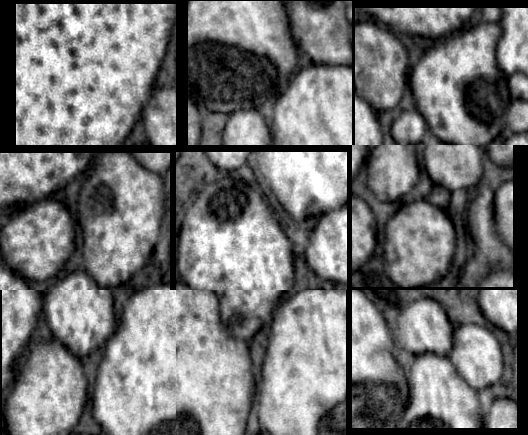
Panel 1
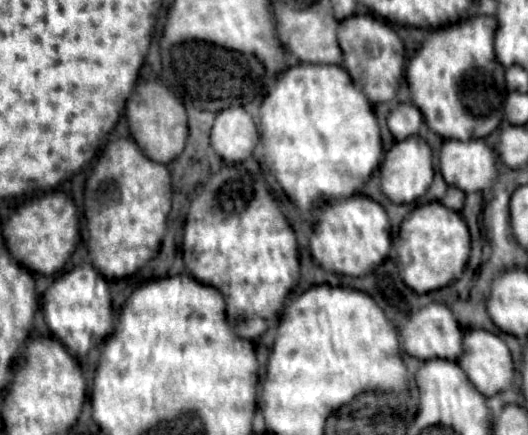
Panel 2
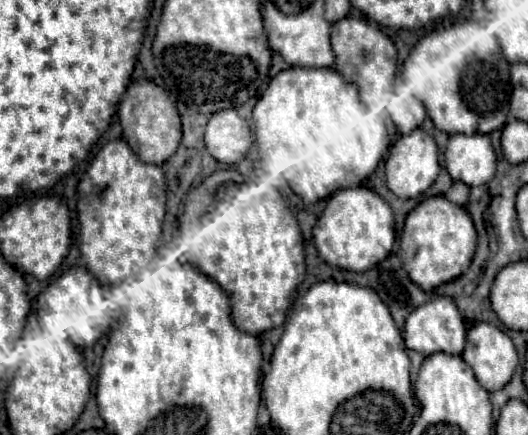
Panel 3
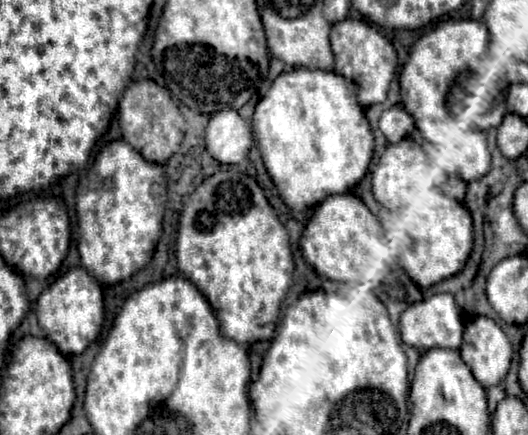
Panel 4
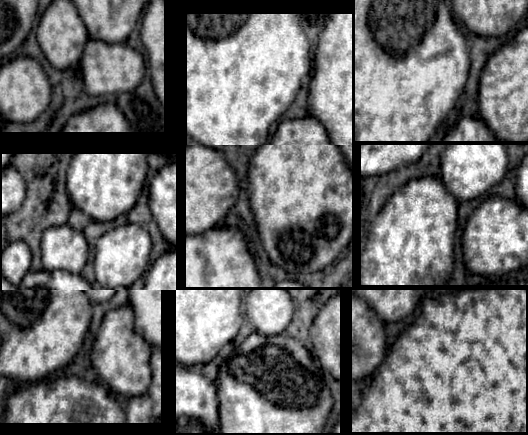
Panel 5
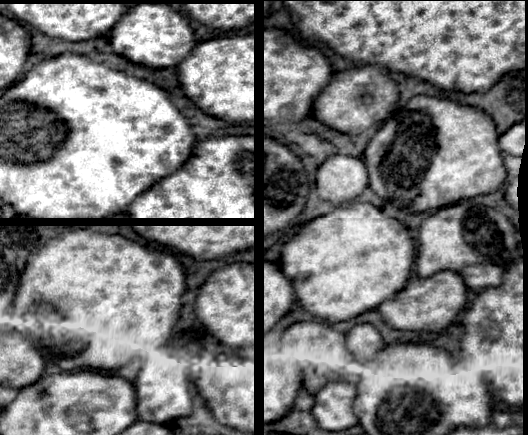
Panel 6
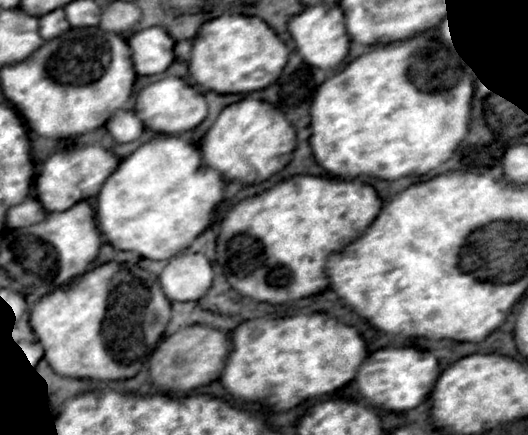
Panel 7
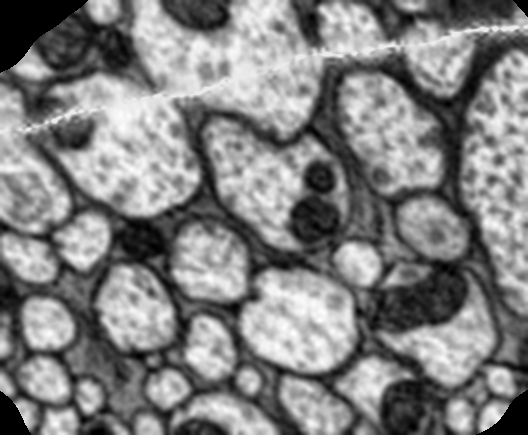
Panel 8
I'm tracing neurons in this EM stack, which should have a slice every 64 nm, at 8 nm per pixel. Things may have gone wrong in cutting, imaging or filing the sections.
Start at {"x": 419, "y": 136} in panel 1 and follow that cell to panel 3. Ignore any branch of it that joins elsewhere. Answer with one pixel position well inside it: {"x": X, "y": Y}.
{"x": 407, "y": 113}

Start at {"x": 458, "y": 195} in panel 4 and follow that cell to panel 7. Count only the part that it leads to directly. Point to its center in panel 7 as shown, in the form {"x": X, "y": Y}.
{"x": 184, "y": 47}

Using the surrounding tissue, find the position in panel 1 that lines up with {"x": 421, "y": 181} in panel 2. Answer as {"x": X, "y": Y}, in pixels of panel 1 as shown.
{"x": 406, "y": 178}

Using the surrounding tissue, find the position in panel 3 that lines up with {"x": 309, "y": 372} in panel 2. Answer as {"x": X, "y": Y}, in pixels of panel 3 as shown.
{"x": 315, "y": 368}

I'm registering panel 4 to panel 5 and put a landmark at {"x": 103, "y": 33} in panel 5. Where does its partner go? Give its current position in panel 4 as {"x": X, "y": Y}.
{"x": 443, "y": 355}

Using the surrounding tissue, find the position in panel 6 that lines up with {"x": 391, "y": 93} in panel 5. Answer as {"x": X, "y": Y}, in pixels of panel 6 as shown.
{"x": 102, "y": 127}

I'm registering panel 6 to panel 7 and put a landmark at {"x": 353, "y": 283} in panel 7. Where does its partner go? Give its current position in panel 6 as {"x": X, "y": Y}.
{"x": 176, "y": 136}

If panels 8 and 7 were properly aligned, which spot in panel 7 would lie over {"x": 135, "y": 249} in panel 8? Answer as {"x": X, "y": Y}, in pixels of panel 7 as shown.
{"x": 291, "y": 80}

